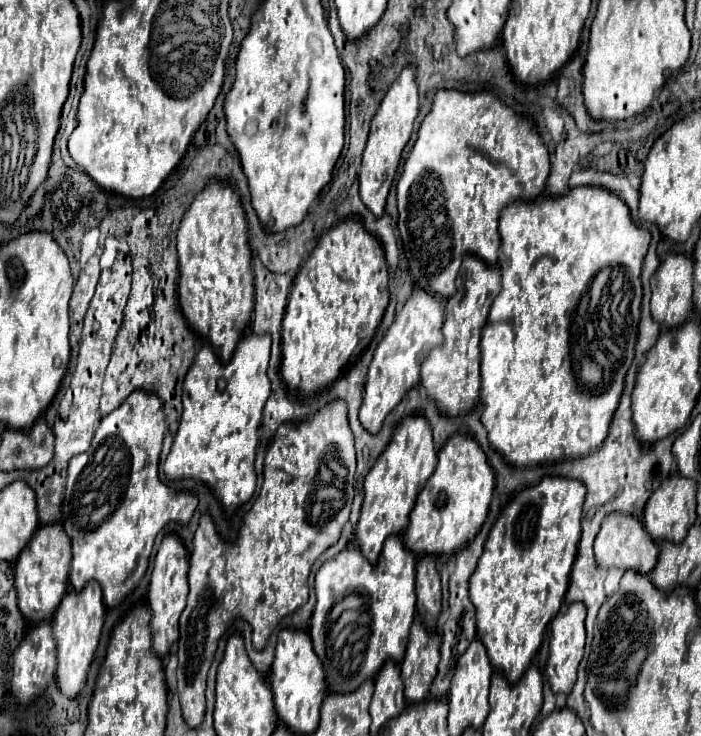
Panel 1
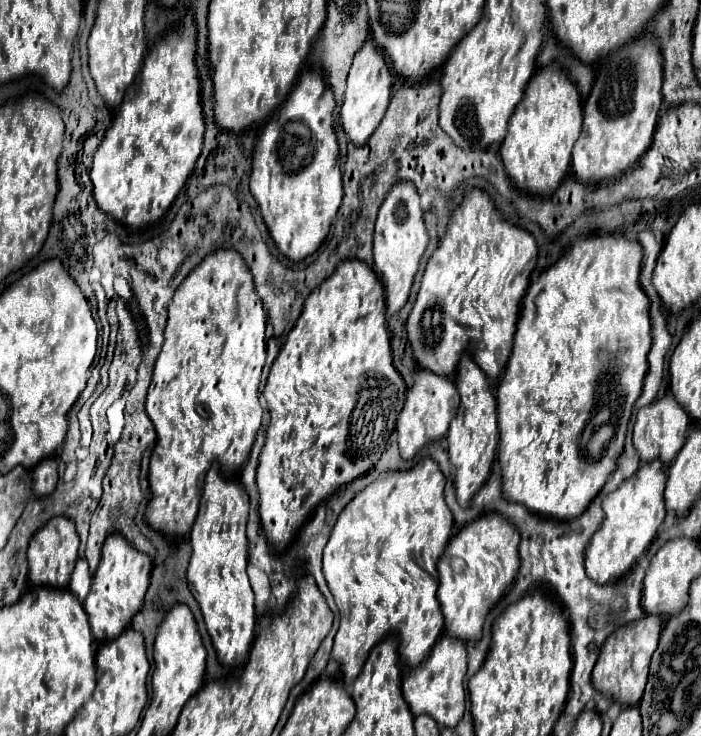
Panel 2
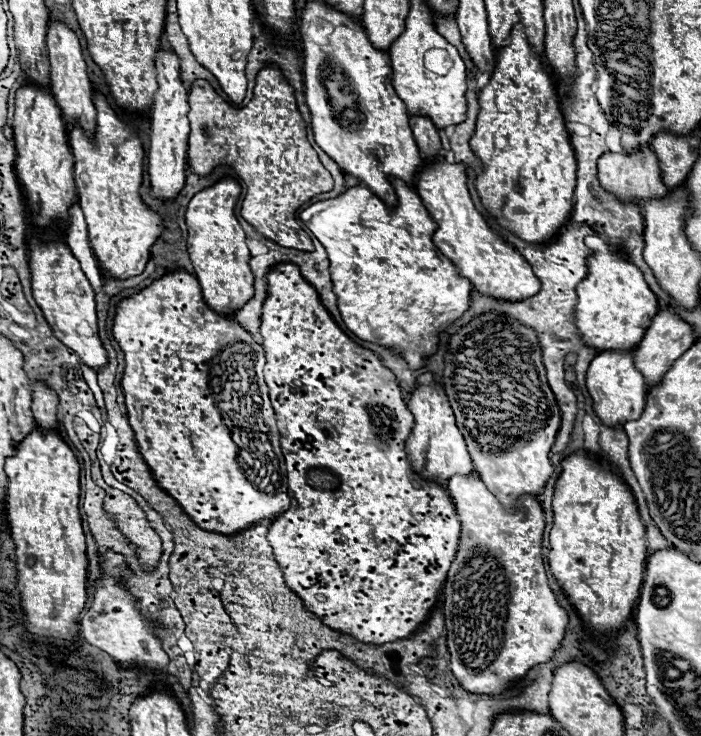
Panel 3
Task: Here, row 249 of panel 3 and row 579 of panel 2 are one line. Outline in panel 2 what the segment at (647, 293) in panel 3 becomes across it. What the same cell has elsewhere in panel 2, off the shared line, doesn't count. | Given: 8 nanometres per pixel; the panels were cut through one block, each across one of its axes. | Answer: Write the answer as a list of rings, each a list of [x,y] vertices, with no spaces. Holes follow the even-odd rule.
[[[642,462],[636,474],[630,480],[624,480],[614,492],[610,492],[604,502],[604,522],[600,530],[592,536],[590,546],[586,548],[586,576],[596,584],[606,584],[624,576],[634,562],[646,552],[650,542],[656,536],[658,526],[664,520],[664,486],[666,486],[666,468],[662,462]]]

